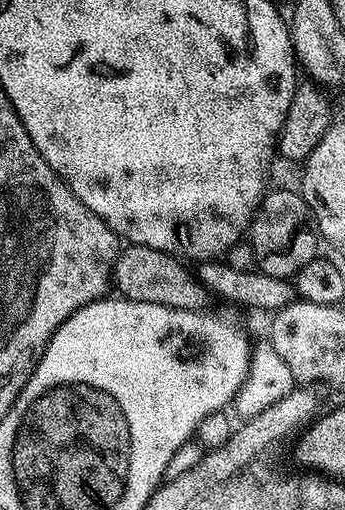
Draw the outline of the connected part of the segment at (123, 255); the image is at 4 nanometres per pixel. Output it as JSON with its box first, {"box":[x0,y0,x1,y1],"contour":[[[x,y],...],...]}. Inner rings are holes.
{"box":[112,244,207,310],"contour":[[[129,244],[117,255],[117,262],[113,265],[112,285],[120,297],[130,298],[132,302],[163,304],[167,308],[180,310],[201,310],[207,297],[206,286],[184,264],[180,257],[167,252]]]}

